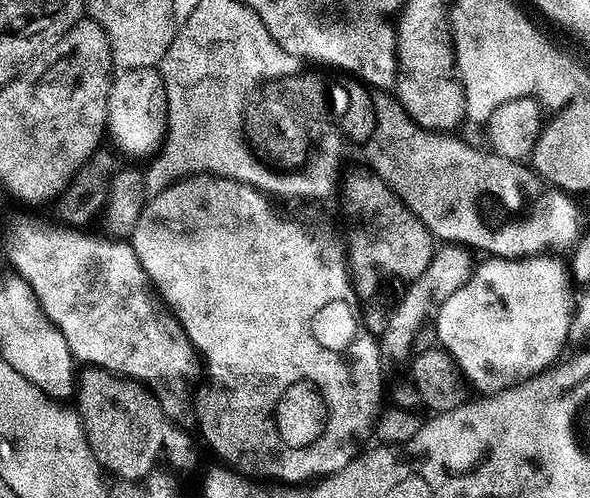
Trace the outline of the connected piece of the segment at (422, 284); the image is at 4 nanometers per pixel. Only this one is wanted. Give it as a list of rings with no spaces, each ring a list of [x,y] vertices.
[[[444,245],[433,254],[430,265],[422,277],[418,277],[413,283],[407,284],[404,296],[400,304],[392,311],[388,319],[388,328],[379,332],[378,342],[380,345],[380,362],[386,365],[389,372],[400,371],[409,366],[414,354],[412,346],[418,337],[418,333],[425,330],[435,320],[436,314],[446,305],[446,297],[451,297],[466,285],[474,270],[473,252],[467,247],[459,245]]]

